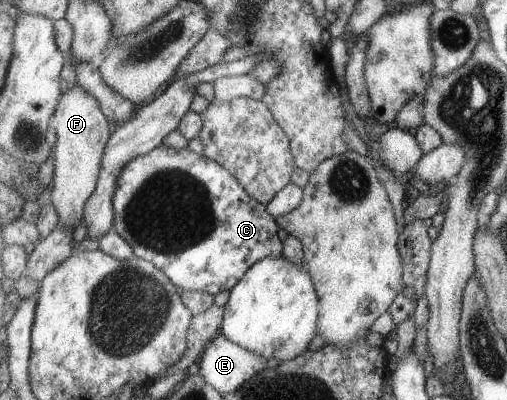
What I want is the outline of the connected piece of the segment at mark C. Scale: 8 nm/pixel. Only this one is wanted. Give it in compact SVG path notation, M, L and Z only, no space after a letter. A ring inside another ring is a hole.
M160 144L150 153L139 155L130 163L127 163L118 176L113 205L115 207L114 229L134 248L135 255L155 264L157 268L160 268L160 271L166 273L176 287L182 290L201 291L213 296L222 293L222 291L229 291L230 293L231 289L242 281L242 278L255 263L266 258L276 259L283 257L284 241L278 239L280 226L277 219L268 213L267 207L263 203L256 201L251 195L248 195L248 192L240 185L240 182L235 175L232 175L231 171L228 171L215 161L204 158L202 154L189 151L186 148L175 150Z

